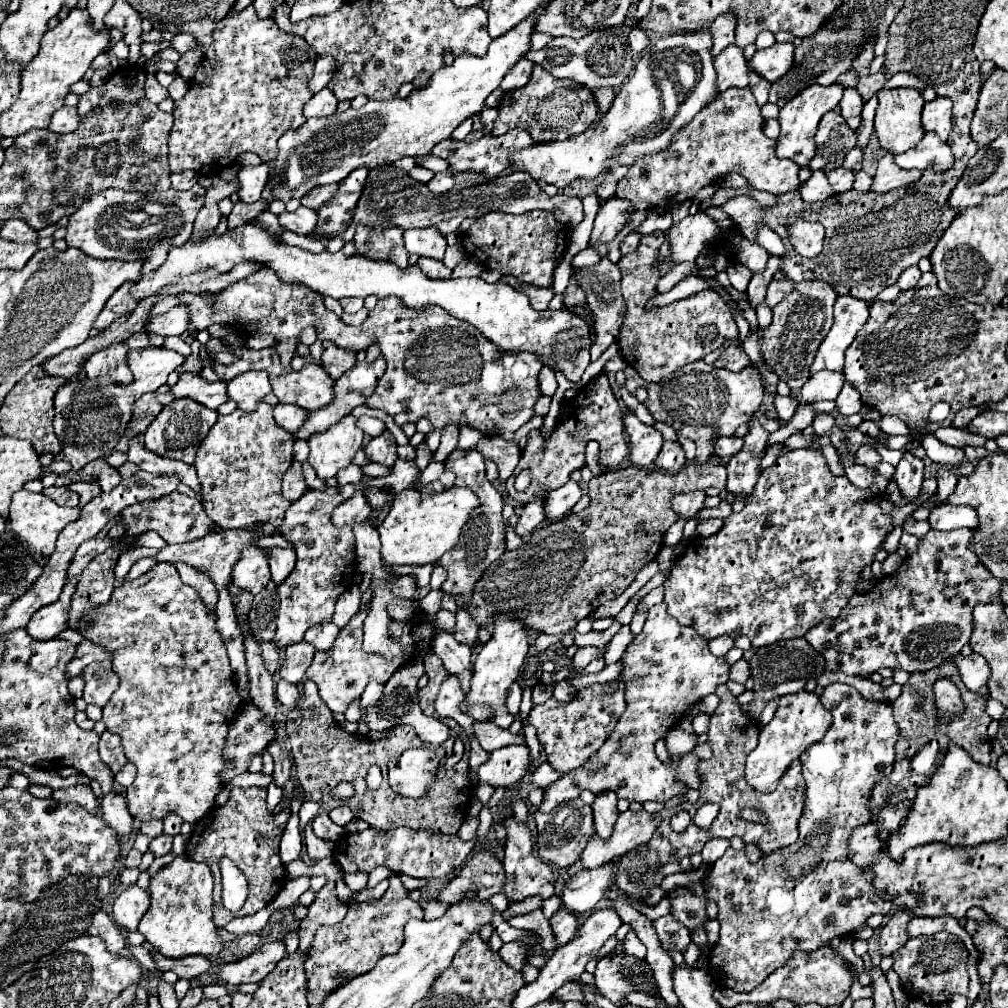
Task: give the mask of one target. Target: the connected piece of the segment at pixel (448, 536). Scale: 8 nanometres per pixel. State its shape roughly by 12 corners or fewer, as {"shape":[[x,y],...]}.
{"shape":[[468,488],[396,494],[382,562],[434,564],[478,506]]}

